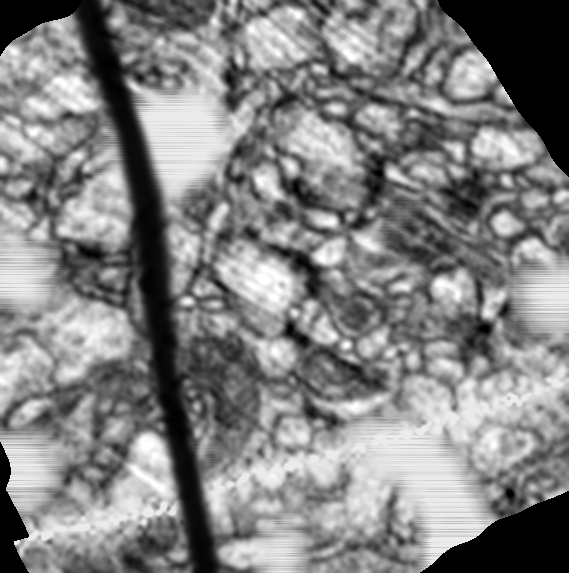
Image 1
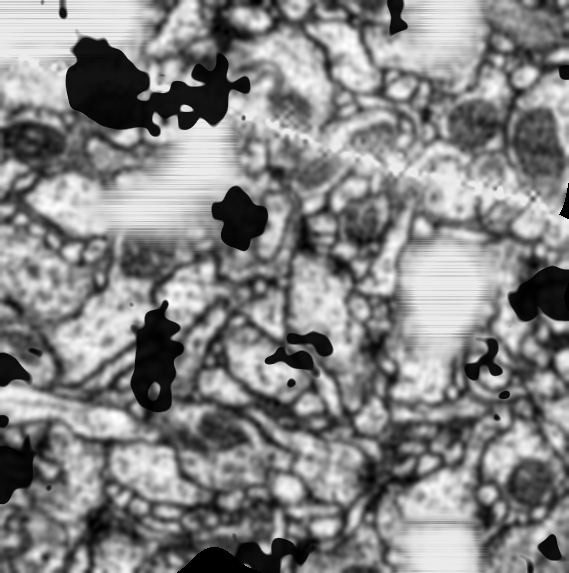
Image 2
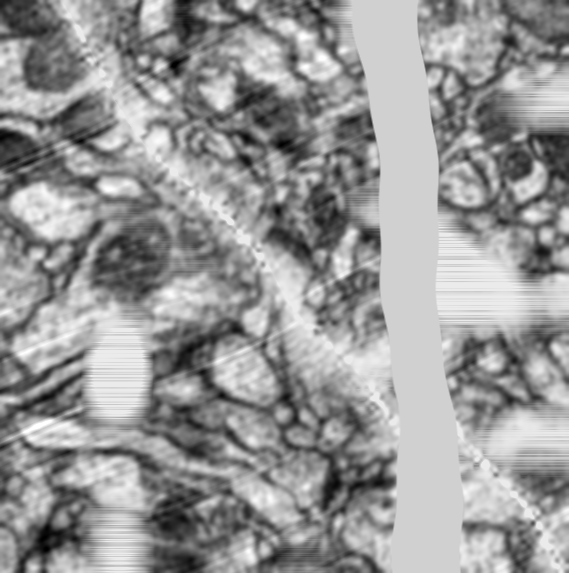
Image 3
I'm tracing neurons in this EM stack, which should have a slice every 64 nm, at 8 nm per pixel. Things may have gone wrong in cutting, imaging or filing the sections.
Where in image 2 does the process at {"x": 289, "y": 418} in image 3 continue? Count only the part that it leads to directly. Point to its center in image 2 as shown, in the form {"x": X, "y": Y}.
{"x": 310, "y": 405}

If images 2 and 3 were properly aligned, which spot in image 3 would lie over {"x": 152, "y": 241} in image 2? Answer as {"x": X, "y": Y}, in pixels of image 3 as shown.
{"x": 139, "y": 248}

